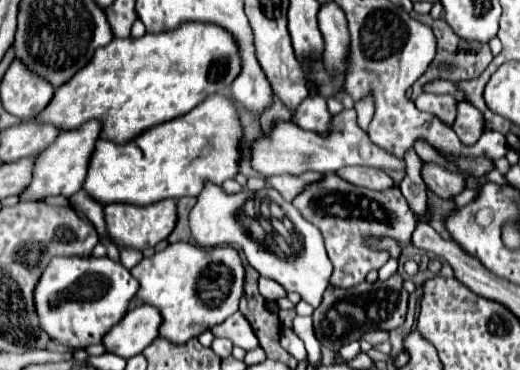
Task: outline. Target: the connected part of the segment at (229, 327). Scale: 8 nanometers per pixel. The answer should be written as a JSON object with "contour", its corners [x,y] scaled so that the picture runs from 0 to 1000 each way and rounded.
{"contour":[[[454,841],[454,846],[450,846],[446,857],[438,857],[431,873],[415,878],[415,884],[412,884],[412,905],[415,905],[415,911],[435,911],[435,916],[442,916],[454,938],[465,938],[465,943],[473,943],[473,949],[496,938],[496,916],[492,916],[492,905],[488,905],[488,895],[485,895],[485,878],[477,873],[477,862],[473,862],[462,841]]]}

